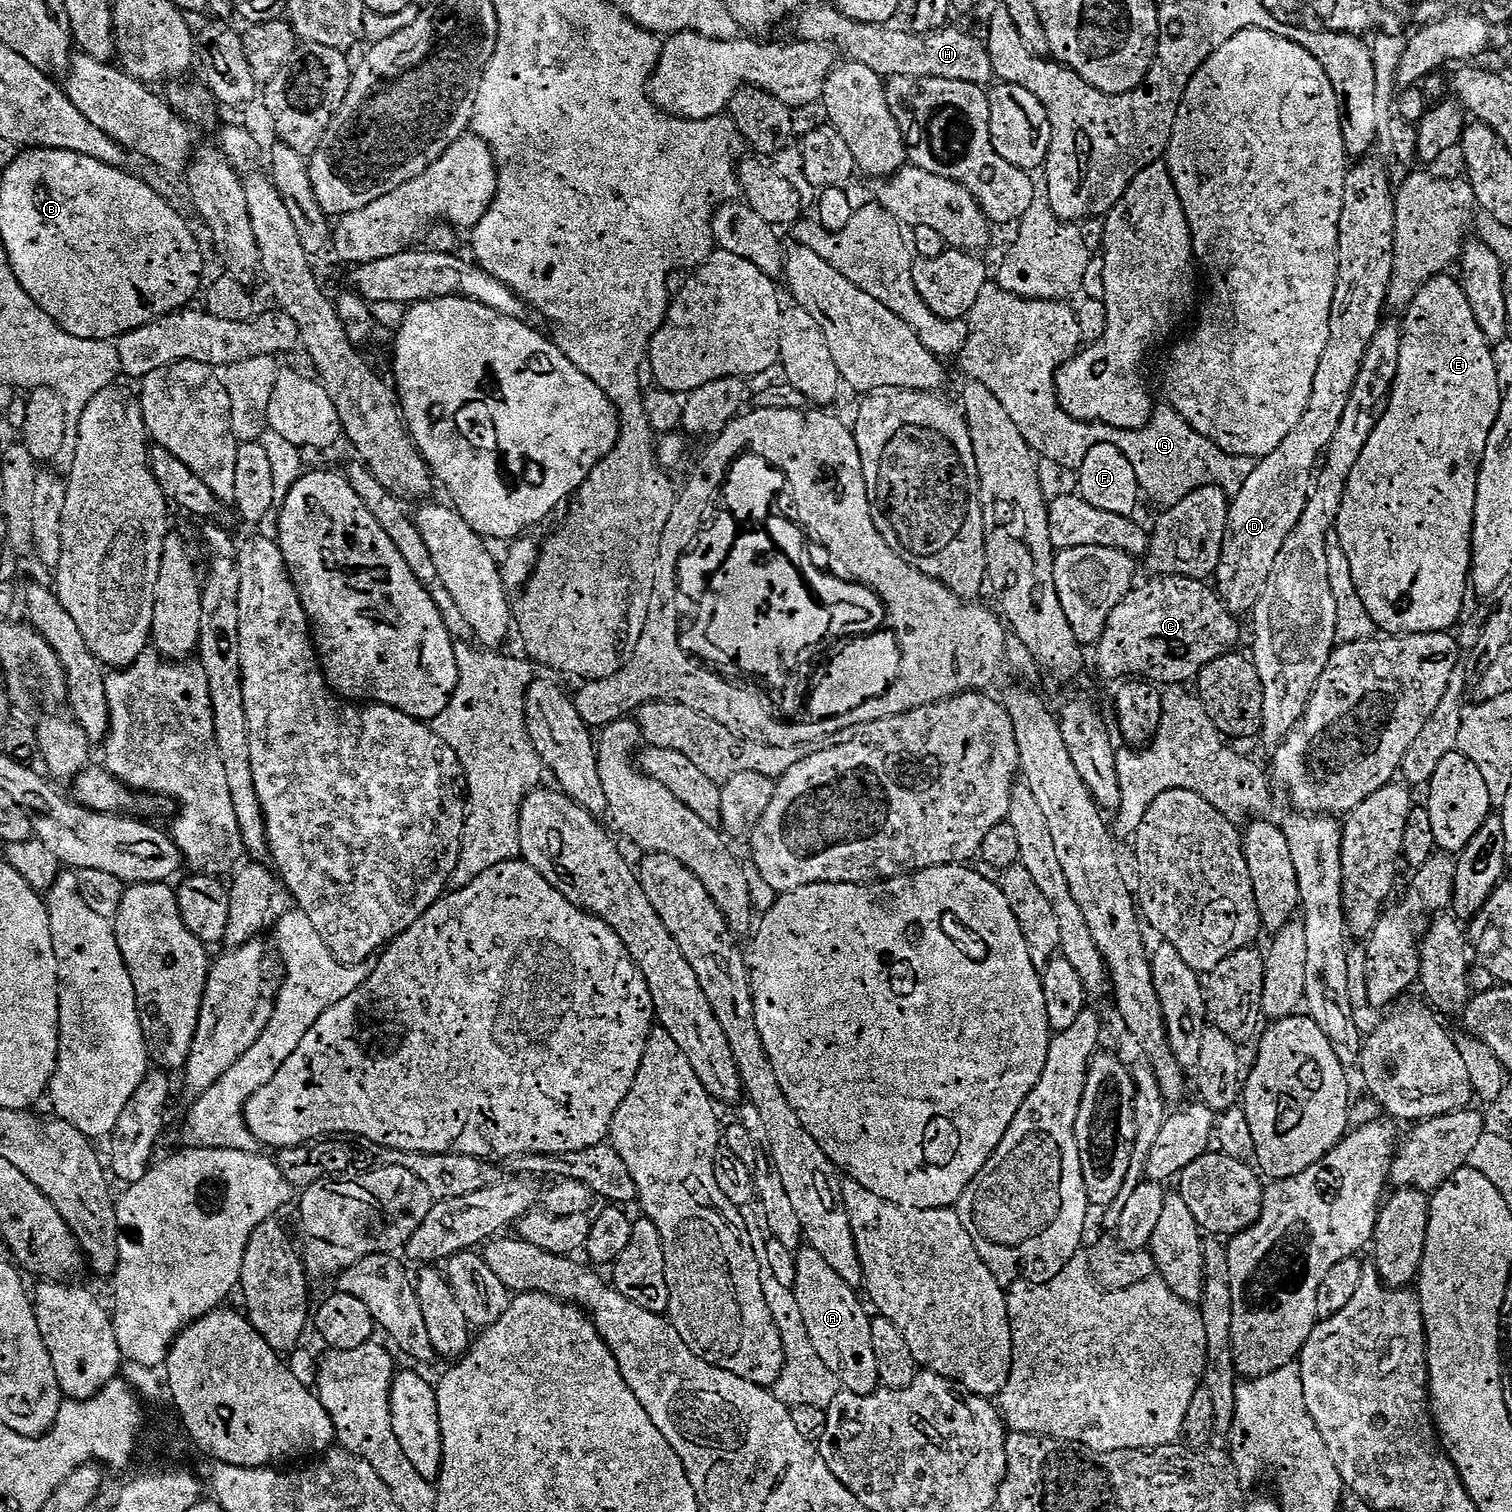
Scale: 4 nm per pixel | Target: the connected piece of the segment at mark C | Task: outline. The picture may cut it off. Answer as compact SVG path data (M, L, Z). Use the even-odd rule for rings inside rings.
M1158 576L1149 579L1149 584L1133 587L1129 592L1128 597L1122 602L1118 602L1118 606L1114 606L1114 610L1110 614L1110 618L1104 627L1104 633L1100 635L1099 640L1094 645L1096 651L1096 664L1100 667L1100 672L1104 676L1109 676L1110 679L1119 681L1121 678L1139 678L1141 681L1149 681L1157 686L1167 686L1169 684L1187 685L1188 680L1195 681L1202 669L1210 662L1214 662L1220 656L1229 655L1233 651L1232 648L1240 640L1240 624L1234 613L1229 610L1224 601L1205 581L1191 580L1190 578L1182 578L1181 576Z

